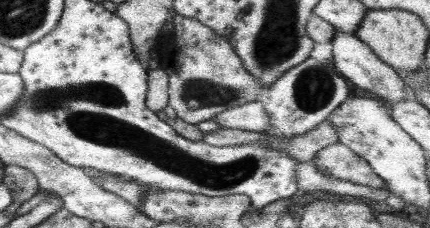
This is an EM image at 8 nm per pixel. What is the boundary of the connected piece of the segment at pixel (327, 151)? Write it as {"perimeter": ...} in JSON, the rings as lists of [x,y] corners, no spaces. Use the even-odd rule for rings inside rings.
{"perimeter":[[[340,141],[315,152],[312,161],[315,166],[325,168],[334,178],[375,189],[387,189],[387,184],[372,172],[368,162]]]}

